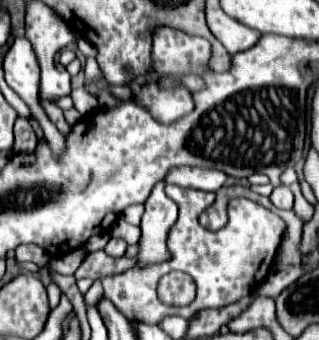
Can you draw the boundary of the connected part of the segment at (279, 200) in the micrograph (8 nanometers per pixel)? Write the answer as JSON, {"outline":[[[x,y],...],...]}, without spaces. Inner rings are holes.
{"outline":[[[284,185],[276,187],[276,189],[272,191],[270,199],[272,199],[272,203],[274,203],[278,209],[292,209],[292,205],[294,205],[294,195],[292,195],[292,191],[290,191],[288,187],[284,187]]]}

